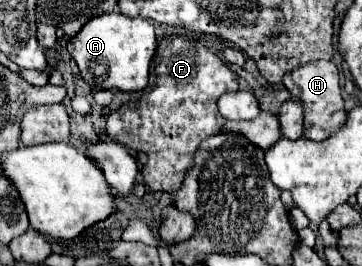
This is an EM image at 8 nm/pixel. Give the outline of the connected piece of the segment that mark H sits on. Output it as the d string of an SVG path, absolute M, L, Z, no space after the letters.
M310 62L292 72L288 72L282 84L290 90L292 96L304 102L304 136L310 140L324 140L328 138L346 116L344 100L338 84L338 68L332 62Z

